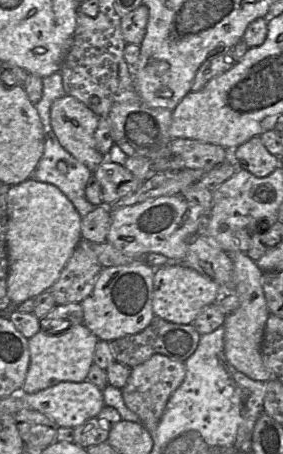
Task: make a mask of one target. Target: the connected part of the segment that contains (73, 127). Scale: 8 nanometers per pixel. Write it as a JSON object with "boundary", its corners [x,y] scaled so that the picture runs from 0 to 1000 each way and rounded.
{"boundary":[[[230,207],[230,211],[198,218],[184,227],[177,264],[184,284],[212,319],[322,377],[332,379],[375,352],[375,346],[346,333],[332,302],[350,271],[350,258],[304,231],[269,216]]]}

